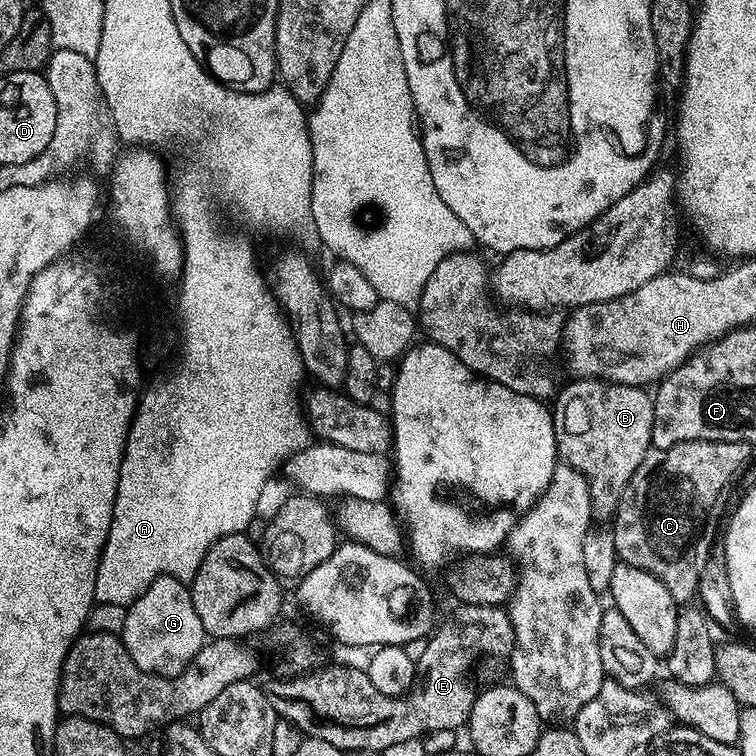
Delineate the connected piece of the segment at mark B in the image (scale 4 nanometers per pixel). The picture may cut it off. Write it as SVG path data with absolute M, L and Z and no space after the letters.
M588 377L570 382L557 391L552 402L556 455L587 482L593 517L607 521L615 517L624 485L652 448L653 397L641 385L611 384Z

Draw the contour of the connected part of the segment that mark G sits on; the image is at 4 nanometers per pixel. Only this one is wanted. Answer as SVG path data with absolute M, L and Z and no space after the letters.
M172 576L156 577L137 600L127 605L122 639L130 658L139 668L147 672L157 672L160 676L177 676L206 642L206 633L202 621L198 619L198 610L194 610L189 585Z

